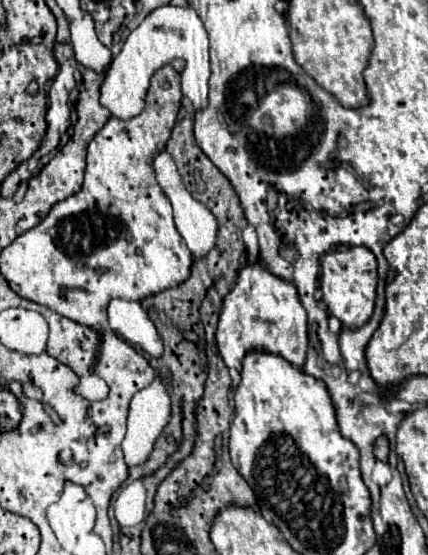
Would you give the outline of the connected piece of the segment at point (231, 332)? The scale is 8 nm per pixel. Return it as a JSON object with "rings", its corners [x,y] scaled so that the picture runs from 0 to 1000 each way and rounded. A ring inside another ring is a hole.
{"rings":[[[572,472],[572,479],[558,486],[544,523],[521,541],[521,559],[516,559],[512,587],[507,587],[507,623],[512,623],[512,638],[530,663],[563,667],[568,645],[586,631],[652,638],[685,659],[708,663],[713,641],[717,641],[717,562],[708,559],[699,544],[699,530],[689,515],[680,508],[661,508],[657,501],[643,501],[638,494],[629,494],[614,483],[614,476]]]}

